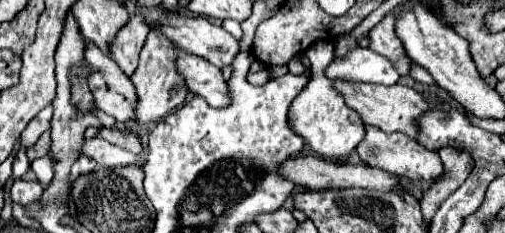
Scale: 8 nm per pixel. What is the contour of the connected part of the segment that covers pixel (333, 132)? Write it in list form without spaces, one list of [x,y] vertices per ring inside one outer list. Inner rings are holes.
[[[316,41],[305,52],[310,61],[310,83],[302,89],[302,93],[292,101],[288,113],[290,129],[304,139],[304,143],[316,151],[324,159],[346,159],[356,145],[364,137],[364,123],[356,111],[352,111],[340,93],[332,87],[332,81],[325,76],[324,70],[334,57],[334,43],[331,41]]]

